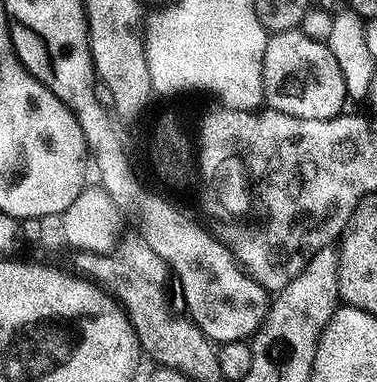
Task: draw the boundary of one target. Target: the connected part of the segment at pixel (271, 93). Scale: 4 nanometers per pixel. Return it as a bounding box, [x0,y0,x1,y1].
[262,29,348,119]

